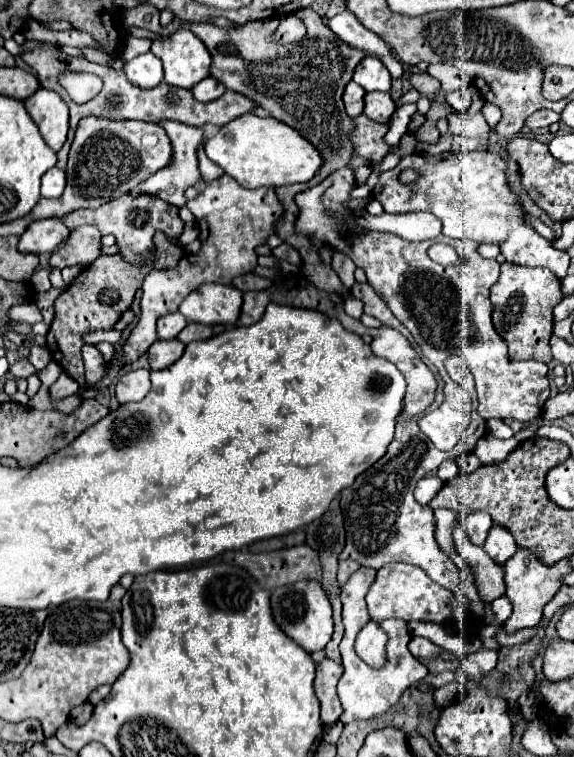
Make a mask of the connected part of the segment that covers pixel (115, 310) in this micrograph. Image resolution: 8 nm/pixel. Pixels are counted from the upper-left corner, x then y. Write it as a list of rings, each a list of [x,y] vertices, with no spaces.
[[[156,233],[156,259],[152,265],[132,265],[130,261],[122,259],[120,255],[100,255],[92,265],[84,267],[84,271],[76,277],[76,281],[56,299],[54,309],[54,321],[46,335],[46,347],[52,355],[52,359],[82,387],[88,387],[84,383],[84,359],[82,359],[82,347],[84,347],[84,335],[92,331],[110,331],[114,329],[116,321],[124,311],[130,309],[136,291],[142,287],[144,277],[152,269],[172,269],[176,267],[178,259],[184,255],[184,249],[176,243],[168,241],[166,235]]]

